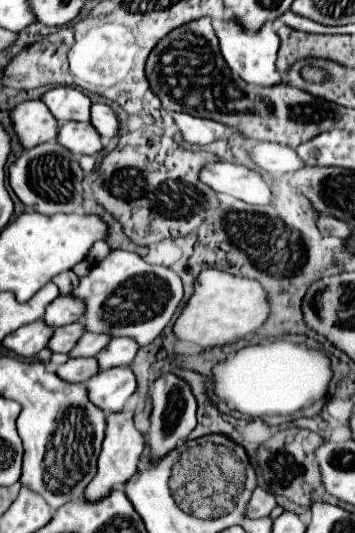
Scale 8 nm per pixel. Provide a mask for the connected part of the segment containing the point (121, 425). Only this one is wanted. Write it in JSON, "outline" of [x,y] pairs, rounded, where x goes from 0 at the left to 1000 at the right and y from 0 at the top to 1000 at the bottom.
{"outline":[[[355,771],[355,775],[315,775],[299,782],[304,797],[299,797],[299,820],[293,820],[293,831],[287,831],[287,850],[276,857],[276,887],[270,895],[248,906],[242,921],[237,921],[237,936],[248,944],[265,944],[265,940],[282,940],[293,936],[332,906],[349,910],[361,906],[377,891],[383,891],[383,880],[389,880],[389,865],[394,865],[394,854],[406,846],[406,820],[400,812],[377,801],[377,786],[372,786],[372,771]]]}

